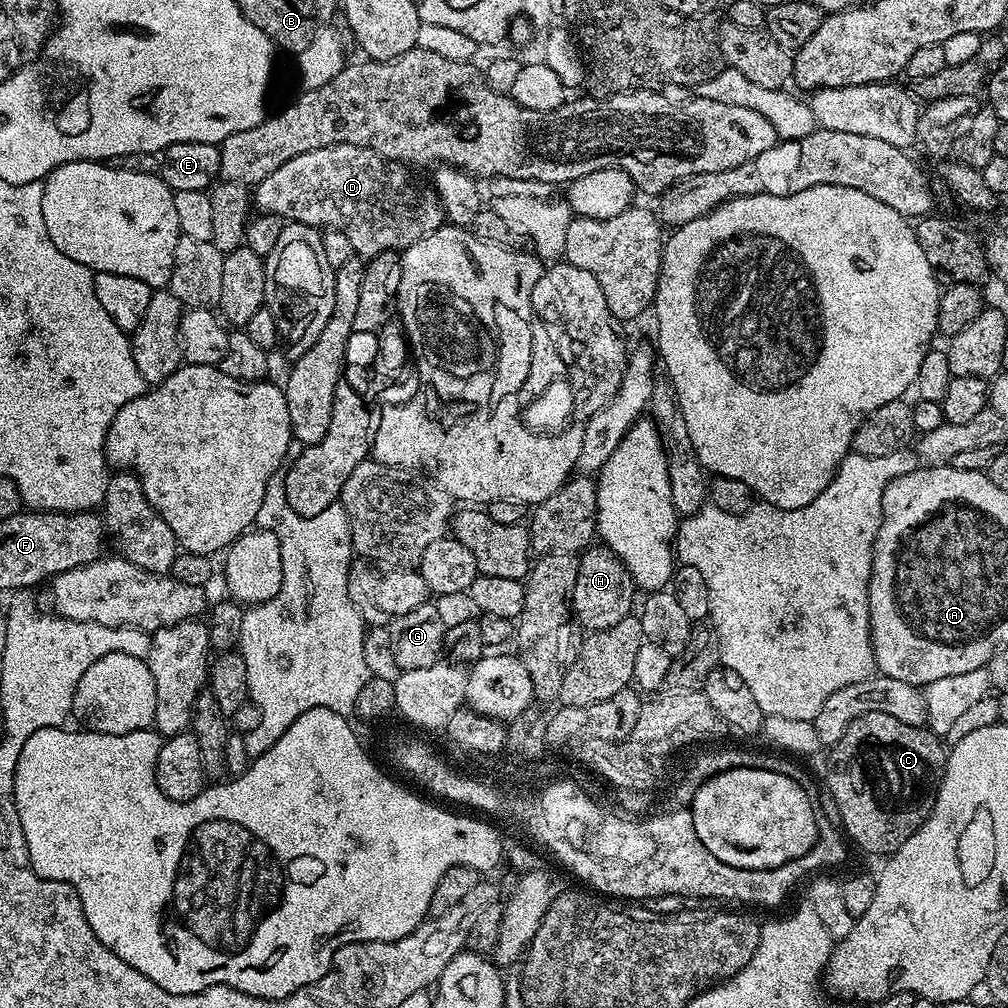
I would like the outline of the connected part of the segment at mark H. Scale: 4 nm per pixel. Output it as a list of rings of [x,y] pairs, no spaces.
[[[589,546],[579,553],[578,578],[574,578],[572,591],[572,614],[581,629],[601,632],[622,622],[622,618],[633,615],[632,599],[636,595],[638,589],[632,581],[630,570],[610,549]]]

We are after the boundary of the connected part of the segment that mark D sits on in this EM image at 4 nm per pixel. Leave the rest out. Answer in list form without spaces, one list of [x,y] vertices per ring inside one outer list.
[[[335,144],[334,146],[326,146],[322,150],[310,150],[306,154],[298,154],[298,158],[290,158],[290,162],[286,162],[282,166],[278,166],[278,170],[274,170],[274,174],[270,174],[266,178],[262,178],[260,184],[254,188],[254,208],[257,213],[267,214],[269,216],[279,216],[281,221],[295,222],[298,224],[310,224],[313,228],[324,230],[335,230],[345,232],[350,238],[350,246],[353,253],[361,258],[371,258],[382,254],[383,252],[403,253],[405,248],[414,246],[414,242],[418,242],[423,236],[428,236],[435,228],[445,227],[446,217],[444,208],[440,205],[440,200],[431,187],[423,188],[420,184],[412,181],[412,176],[407,167],[399,162],[386,160],[379,156],[374,150],[363,148],[362,146],[350,146],[349,144]]]

